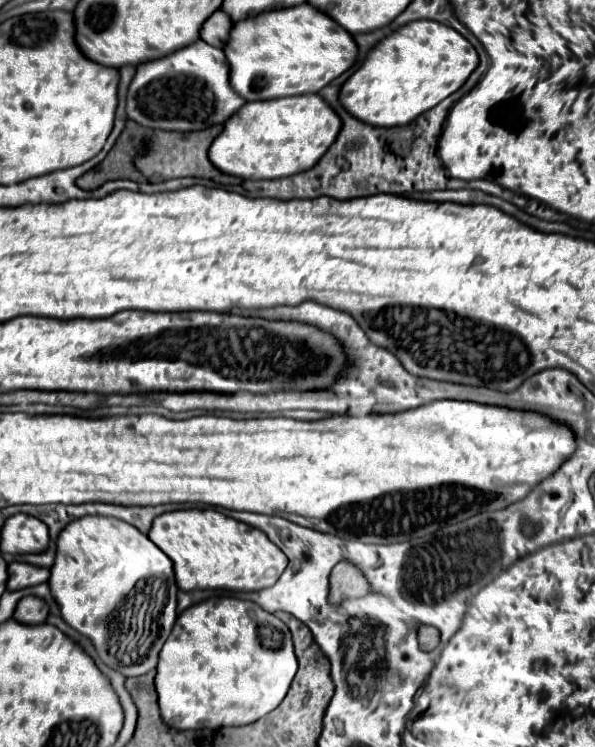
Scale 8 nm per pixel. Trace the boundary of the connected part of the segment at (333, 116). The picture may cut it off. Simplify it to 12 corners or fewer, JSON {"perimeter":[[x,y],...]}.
{"perimeter":[[319,95],[245,103],[209,147],[241,179],[311,169],[341,119]]}

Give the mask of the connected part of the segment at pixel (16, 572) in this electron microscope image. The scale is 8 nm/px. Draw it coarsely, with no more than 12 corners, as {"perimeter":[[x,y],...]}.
{"perimeter":[[13,561],[9,591],[33,587],[49,579],[49,569]]}

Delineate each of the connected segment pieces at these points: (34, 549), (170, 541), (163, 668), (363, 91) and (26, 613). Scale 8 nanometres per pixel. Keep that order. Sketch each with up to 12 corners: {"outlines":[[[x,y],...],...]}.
{"outlines":[[[17,513],[1,531],[1,553],[43,553],[49,529]],[[215,509],[153,521],[177,587],[259,591],[285,553]],[[251,601],[183,611],[155,689],[173,729],[243,727],[297,671]],[[407,23],[369,49],[339,101],[407,125],[455,93],[477,51]],[[23,597],[13,619],[25,625],[45,623],[49,607],[39,597]]]}

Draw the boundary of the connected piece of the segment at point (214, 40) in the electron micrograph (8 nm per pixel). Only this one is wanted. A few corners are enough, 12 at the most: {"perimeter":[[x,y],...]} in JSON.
{"perimeter":[[217,9],[201,27],[199,37],[223,47],[231,19]]}

